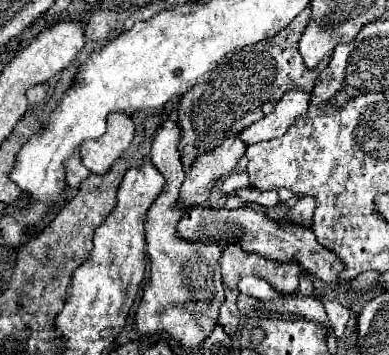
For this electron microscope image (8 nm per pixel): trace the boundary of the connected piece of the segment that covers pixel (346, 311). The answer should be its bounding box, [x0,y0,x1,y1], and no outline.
[323,299,353,337]

